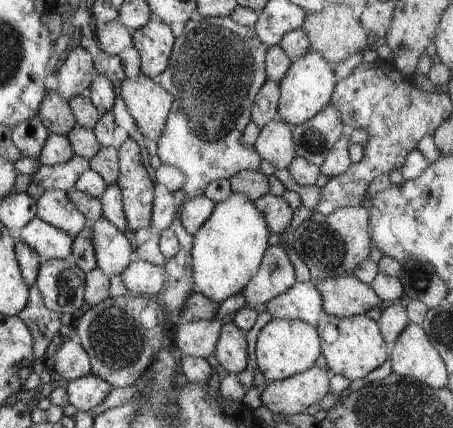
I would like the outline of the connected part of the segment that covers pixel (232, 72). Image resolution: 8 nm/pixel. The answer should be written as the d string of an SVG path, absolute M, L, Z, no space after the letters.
M227 17L190 19L184 23L180 36L175 38L169 58L169 65L156 80L173 97L166 126L156 141L157 157L163 164L180 169L186 177L183 191L185 200L203 196L206 185L212 181L229 179L245 170L259 170L261 156L253 146L243 143L242 137L246 125L252 120L251 106L261 86L268 80L266 74L266 50L268 47L259 39L254 25L244 26Z

